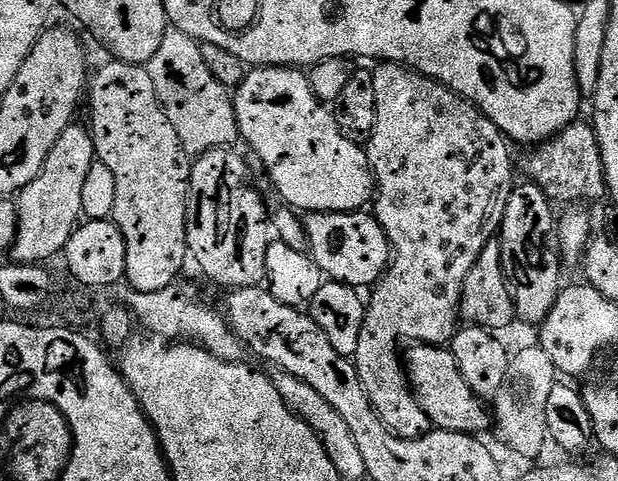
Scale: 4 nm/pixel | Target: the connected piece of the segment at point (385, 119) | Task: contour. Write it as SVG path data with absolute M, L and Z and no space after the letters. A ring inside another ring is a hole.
M380 62L375 65L372 72L374 78L374 91L378 94L378 122L374 126L371 136L366 140L366 151L368 153L368 166L374 173L376 187L378 191L374 196L374 215L376 221L382 226L384 235L388 238L388 243L394 249L391 265L386 275L380 283L371 289L370 299L364 309L364 325L362 334L358 338L358 350L354 357L354 363L358 374L362 378L362 386L366 386L366 394L370 394L370 402L374 410L378 410L378 418L386 422L386 426L394 434L398 434L407 440L413 440L419 436L424 436L427 432L433 431L430 418L422 406L418 406L416 396L412 392L412 385L408 382L405 361L402 359L402 348L400 352L400 340L407 342L448 342L456 335L458 323L456 319L461 319L460 299L463 294L463 283L466 282L467 275L473 269L474 264L486 249L486 244L500 231L500 223L504 221L508 199L514 187L512 180L512 152L509 141L504 133L494 126L494 122L484 115L475 104L468 100L463 100L456 92L451 92L445 84L440 84L437 80L431 80L429 76L424 76L421 72L414 72L410 68L405 68L402 64L390 64Z

